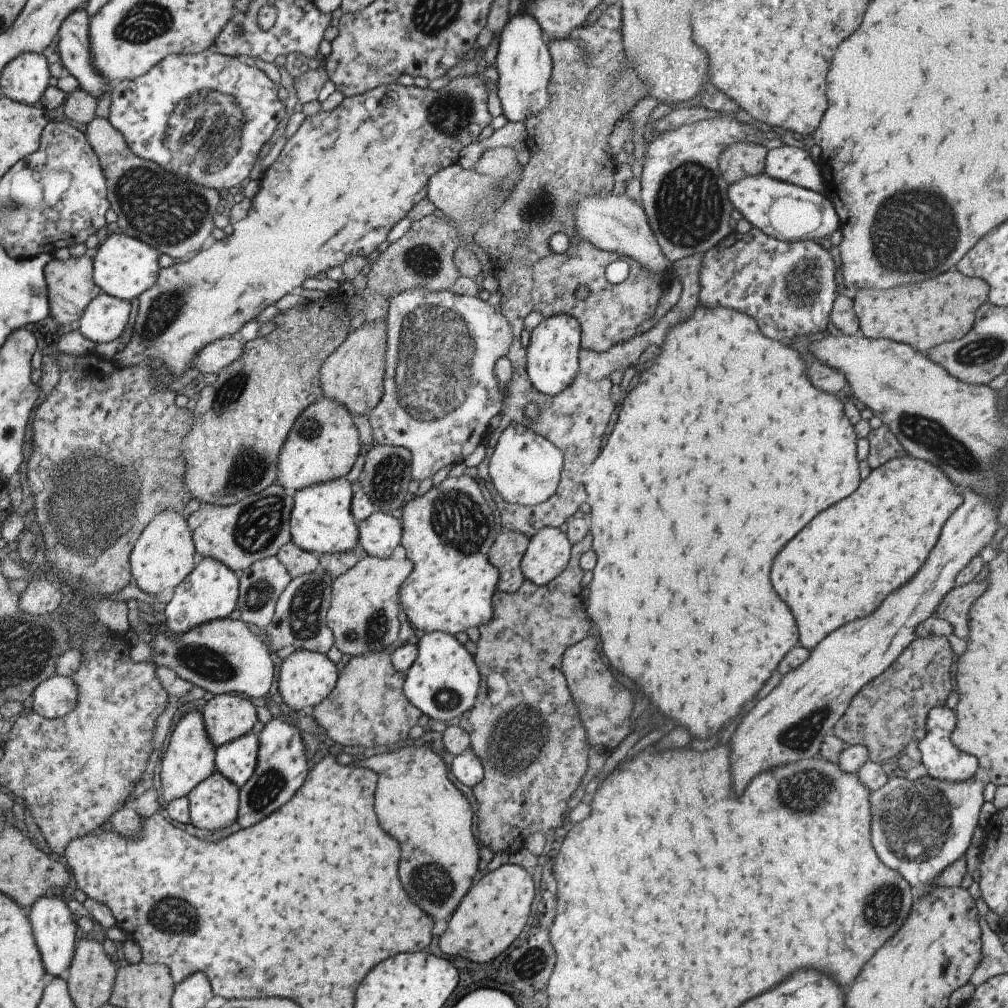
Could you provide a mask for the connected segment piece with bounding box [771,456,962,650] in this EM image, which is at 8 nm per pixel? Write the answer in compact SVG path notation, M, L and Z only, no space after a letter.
M901 456L871 469L851 496L839 500L807 522L807 526L779 550L771 566L773 590L793 612L799 644L811 650L831 630L871 614L891 590L899 588L918 571L938 539L943 522L961 503L961 494L955 492L955 484L951 484L937 466L919 458Z

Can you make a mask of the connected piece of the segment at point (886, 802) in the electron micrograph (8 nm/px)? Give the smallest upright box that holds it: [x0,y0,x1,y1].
[868,774,987,897]

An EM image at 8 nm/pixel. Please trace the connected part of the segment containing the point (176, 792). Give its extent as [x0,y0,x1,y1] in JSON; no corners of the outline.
[160,708,216,803]

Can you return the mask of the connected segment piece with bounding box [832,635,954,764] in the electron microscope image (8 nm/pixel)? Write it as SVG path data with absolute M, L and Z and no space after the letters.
M931 635L930 637L925 637L922 639L914 638L913 642L909 643L909 646L907 648L904 648L901 651L901 654L895 658L895 660L892 662L891 665L889 665L882 674L879 674L879 676L876 676L873 680L870 680L869 683L864 684L855 694L854 698L849 701L849 704L847 705L847 708L845 709L845 712L842 714L841 717L839 717L839 720L835 722L833 725L833 734L839 738L839 740L842 740L845 744L845 746L848 745L861 745L864 746L867 749L868 752L868 759L871 760L871 762L878 762L880 764L883 764L884 760L892 760L895 758L896 754L899 754L901 750L904 749L905 746L907 746L908 742L919 742L919 739L922 739L924 737L924 734L926 733L926 714L928 713L928 710L931 707L943 707L945 706L945 700L947 698L947 694L951 691L951 664L953 664L953 652L951 651L951 648L949 647L949 643L947 642L947 639L945 637L936 637Z

